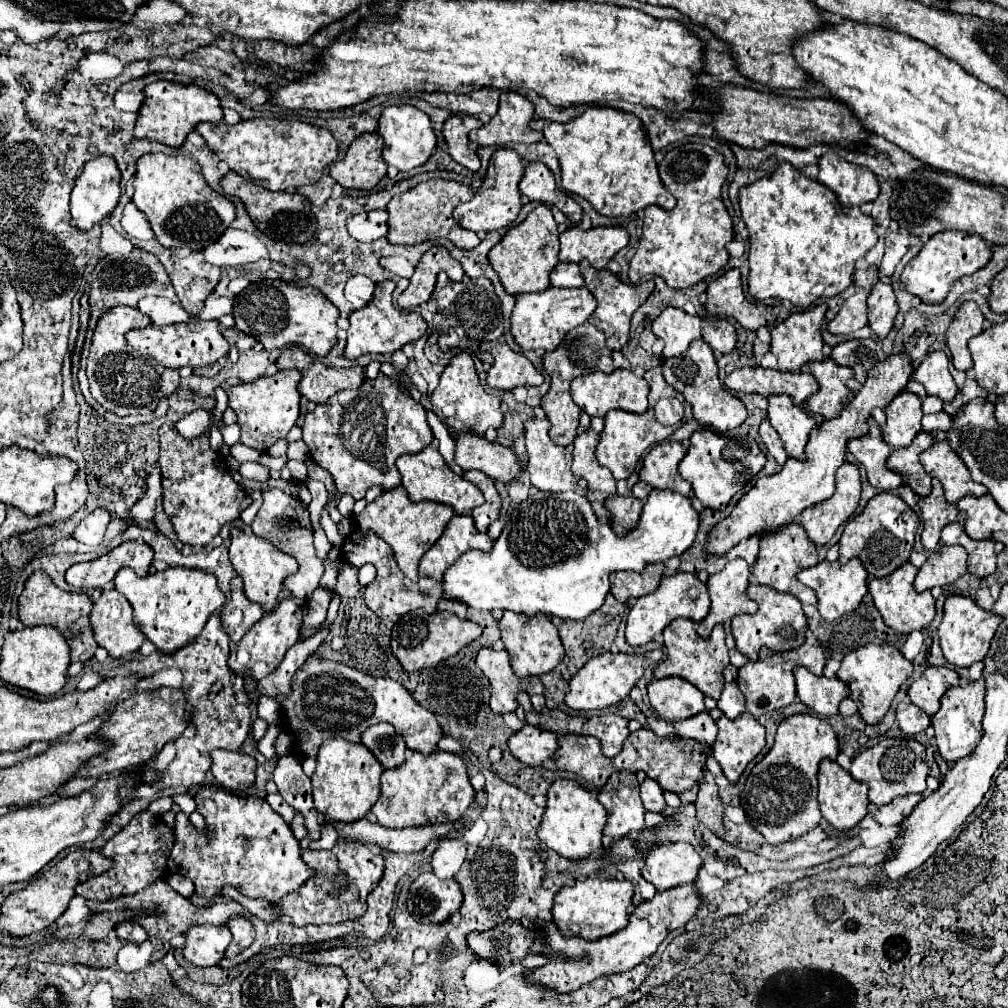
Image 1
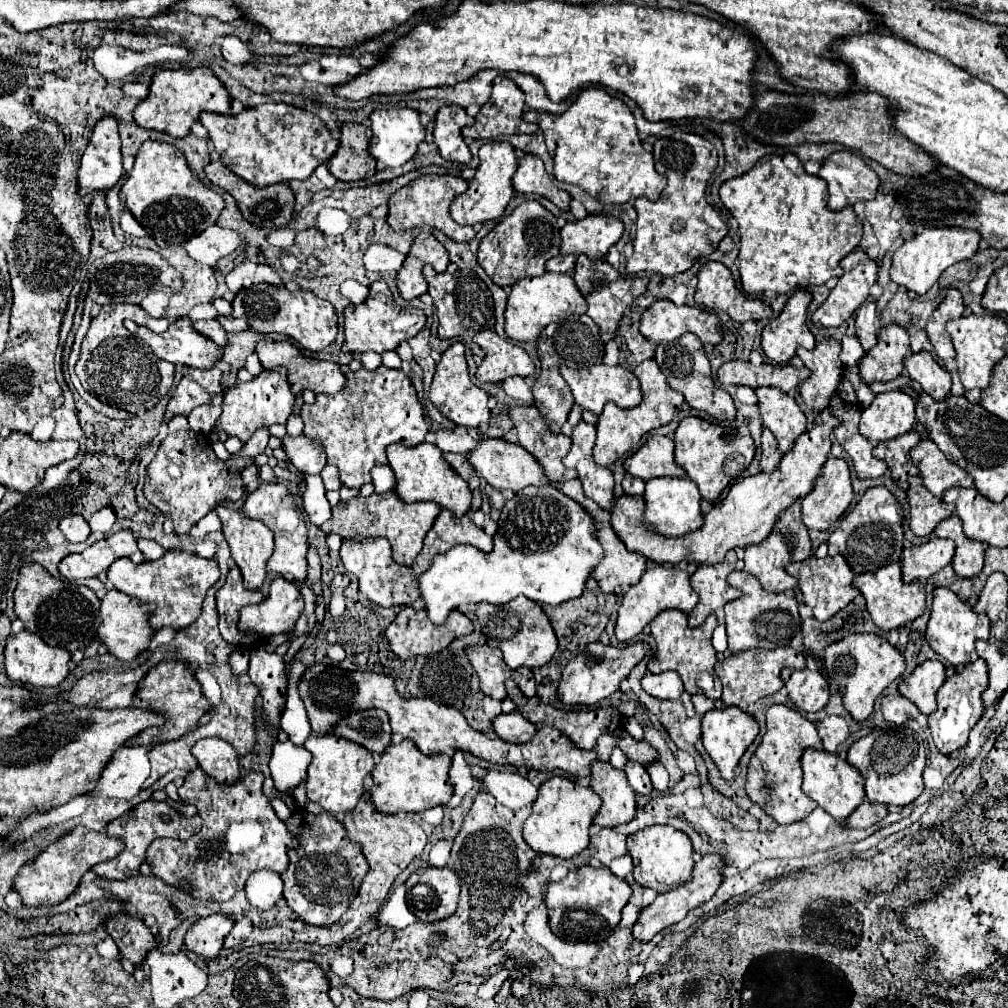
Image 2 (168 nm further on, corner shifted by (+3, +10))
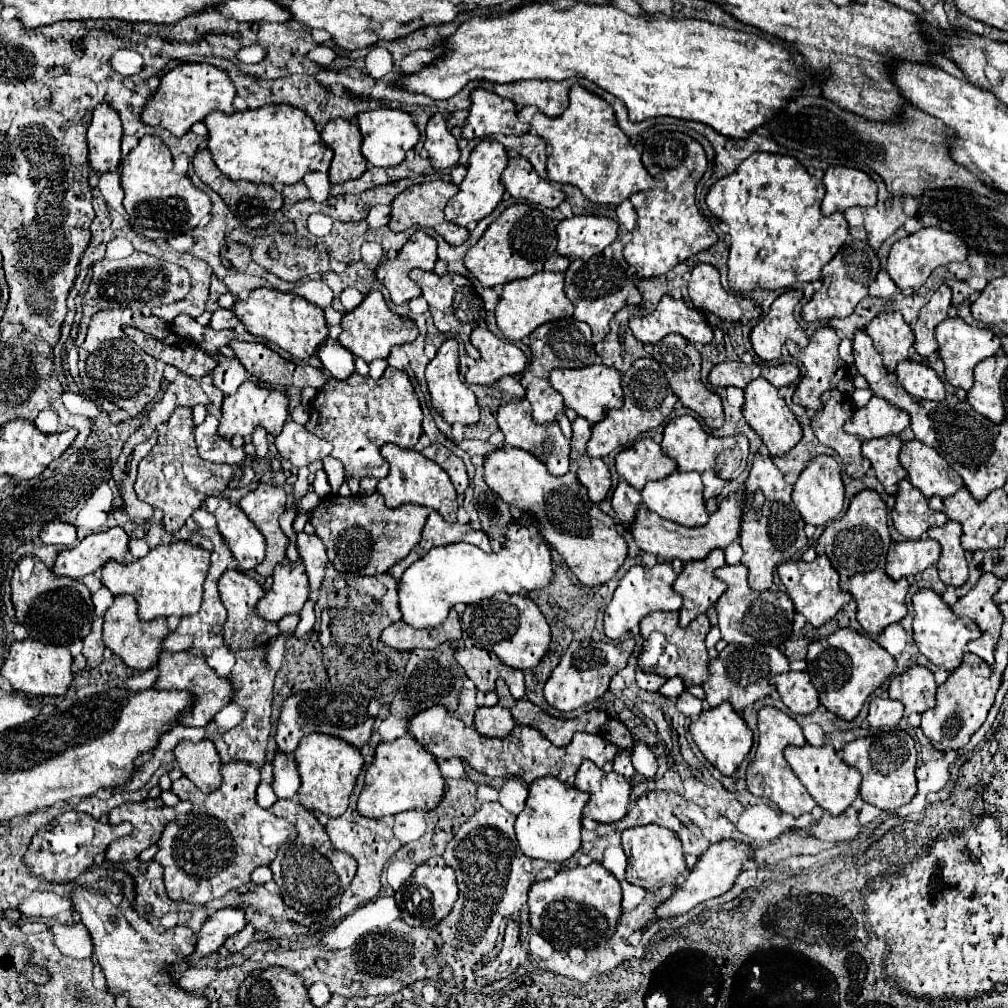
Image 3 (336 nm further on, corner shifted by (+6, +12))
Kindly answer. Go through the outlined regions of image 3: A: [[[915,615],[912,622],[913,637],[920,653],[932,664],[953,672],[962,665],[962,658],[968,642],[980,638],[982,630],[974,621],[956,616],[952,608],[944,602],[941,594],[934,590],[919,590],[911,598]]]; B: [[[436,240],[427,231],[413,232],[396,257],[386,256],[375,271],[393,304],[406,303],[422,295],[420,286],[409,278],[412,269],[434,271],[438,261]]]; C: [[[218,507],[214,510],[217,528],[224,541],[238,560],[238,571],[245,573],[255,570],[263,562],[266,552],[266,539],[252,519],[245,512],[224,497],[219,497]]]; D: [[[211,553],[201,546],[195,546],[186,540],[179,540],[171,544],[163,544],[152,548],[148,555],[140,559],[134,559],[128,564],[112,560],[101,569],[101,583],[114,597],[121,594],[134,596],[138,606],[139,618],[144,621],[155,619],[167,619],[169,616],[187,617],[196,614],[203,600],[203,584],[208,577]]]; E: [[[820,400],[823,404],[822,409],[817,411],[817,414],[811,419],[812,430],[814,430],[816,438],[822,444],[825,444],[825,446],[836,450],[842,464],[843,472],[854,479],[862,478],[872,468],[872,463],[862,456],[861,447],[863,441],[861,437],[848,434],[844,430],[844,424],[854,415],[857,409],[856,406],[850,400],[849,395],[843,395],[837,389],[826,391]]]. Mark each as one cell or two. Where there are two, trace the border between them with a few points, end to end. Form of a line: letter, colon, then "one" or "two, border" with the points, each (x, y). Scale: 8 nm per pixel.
A: one
B: one
C: one
D: one
E: one

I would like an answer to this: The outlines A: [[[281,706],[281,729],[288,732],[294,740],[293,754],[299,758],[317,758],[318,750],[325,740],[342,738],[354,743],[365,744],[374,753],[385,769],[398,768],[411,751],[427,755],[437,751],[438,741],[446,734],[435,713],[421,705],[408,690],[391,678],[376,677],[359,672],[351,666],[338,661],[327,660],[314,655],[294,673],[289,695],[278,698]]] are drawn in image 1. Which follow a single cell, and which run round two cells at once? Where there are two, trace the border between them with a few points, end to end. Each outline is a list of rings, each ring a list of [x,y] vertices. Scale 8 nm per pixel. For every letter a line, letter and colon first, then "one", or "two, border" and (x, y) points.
A: two, border (361, 742), (362, 734), (371, 725), (385, 721), (394, 728), (410, 751)

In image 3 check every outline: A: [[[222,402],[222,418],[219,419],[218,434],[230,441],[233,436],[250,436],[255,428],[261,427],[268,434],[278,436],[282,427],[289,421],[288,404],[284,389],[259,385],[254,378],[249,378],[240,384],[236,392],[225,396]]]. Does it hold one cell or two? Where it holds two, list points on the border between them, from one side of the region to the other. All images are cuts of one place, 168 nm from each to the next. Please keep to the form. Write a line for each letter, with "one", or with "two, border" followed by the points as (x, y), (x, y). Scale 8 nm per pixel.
A: one

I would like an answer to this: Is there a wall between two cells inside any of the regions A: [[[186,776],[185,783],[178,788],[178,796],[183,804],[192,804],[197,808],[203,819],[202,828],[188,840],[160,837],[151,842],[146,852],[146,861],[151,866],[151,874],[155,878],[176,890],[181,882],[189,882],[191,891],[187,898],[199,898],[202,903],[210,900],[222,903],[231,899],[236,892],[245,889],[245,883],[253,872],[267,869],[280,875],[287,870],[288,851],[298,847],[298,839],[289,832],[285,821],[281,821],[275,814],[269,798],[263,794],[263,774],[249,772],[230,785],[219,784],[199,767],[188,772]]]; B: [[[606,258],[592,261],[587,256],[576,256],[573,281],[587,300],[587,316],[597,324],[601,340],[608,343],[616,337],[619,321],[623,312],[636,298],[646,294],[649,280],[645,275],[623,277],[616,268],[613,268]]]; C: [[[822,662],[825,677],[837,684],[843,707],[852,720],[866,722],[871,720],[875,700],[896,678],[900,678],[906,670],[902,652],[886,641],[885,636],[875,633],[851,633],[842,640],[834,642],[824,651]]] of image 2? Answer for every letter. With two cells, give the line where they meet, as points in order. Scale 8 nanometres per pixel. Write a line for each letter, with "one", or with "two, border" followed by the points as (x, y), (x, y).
A: one
B: one
C: one

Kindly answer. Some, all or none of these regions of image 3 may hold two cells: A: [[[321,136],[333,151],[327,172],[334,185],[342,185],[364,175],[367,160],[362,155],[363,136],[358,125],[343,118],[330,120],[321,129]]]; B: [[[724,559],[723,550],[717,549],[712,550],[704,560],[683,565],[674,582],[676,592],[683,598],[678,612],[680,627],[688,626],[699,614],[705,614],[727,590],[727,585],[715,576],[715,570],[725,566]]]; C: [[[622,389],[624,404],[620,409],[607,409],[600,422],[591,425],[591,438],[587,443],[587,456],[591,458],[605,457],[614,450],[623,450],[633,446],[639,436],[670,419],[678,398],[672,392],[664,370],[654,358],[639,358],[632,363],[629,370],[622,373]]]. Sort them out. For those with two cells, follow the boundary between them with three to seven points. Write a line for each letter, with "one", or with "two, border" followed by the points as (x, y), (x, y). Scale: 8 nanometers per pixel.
A: one
B: one
C: one

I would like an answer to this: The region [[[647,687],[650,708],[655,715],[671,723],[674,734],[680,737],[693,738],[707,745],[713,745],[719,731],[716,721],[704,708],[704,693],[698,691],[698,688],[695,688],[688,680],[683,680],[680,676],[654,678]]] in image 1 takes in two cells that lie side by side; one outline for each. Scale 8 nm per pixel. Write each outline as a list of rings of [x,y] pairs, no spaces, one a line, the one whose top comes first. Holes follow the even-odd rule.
[[[680,676],[654,678],[647,687],[650,708],[670,723],[686,720],[705,709],[704,693]]]
[[[706,709],[696,716],[673,722],[671,725],[674,728],[674,734],[680,737],[693,738],[707,745],[713,745],[719,732],[716,721],[712,719]]]

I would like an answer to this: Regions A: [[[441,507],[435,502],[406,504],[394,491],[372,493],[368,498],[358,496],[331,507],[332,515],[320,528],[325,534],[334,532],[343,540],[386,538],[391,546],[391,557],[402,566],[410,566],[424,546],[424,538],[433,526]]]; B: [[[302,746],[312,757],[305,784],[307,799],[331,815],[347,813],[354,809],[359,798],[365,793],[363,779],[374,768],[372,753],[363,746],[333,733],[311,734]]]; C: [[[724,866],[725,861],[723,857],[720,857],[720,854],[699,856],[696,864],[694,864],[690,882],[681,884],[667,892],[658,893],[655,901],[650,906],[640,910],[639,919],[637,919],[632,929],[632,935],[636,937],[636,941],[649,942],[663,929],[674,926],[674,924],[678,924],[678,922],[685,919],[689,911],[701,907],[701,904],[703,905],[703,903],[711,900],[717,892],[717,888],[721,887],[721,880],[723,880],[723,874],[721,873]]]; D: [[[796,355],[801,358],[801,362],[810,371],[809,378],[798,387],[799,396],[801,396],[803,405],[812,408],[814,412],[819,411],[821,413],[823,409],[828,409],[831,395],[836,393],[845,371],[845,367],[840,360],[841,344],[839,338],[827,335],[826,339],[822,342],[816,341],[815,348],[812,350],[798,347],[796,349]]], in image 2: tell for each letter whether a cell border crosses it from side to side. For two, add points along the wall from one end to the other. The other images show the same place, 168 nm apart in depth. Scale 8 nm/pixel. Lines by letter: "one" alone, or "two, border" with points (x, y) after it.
A: one
B: one
C: one
D: one

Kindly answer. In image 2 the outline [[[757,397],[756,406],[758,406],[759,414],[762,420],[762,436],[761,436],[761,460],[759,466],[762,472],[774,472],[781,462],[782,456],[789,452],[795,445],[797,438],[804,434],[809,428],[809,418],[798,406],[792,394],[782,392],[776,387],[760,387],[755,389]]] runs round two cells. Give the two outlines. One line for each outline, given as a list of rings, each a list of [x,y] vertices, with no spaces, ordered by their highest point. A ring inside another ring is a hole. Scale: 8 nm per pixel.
[[[756,388],[755,395],[762,426],[771,431],[779,450],[785,455],[793,448],[797,438],[809,428],[809,418],[792,394],[782,392],[780,388]]]
[[[763,428],[761,436],[761,460],[759,466],[762,472],[774,472],[778,468],[783,453],[778,448],[778,443],[767,428]]]

